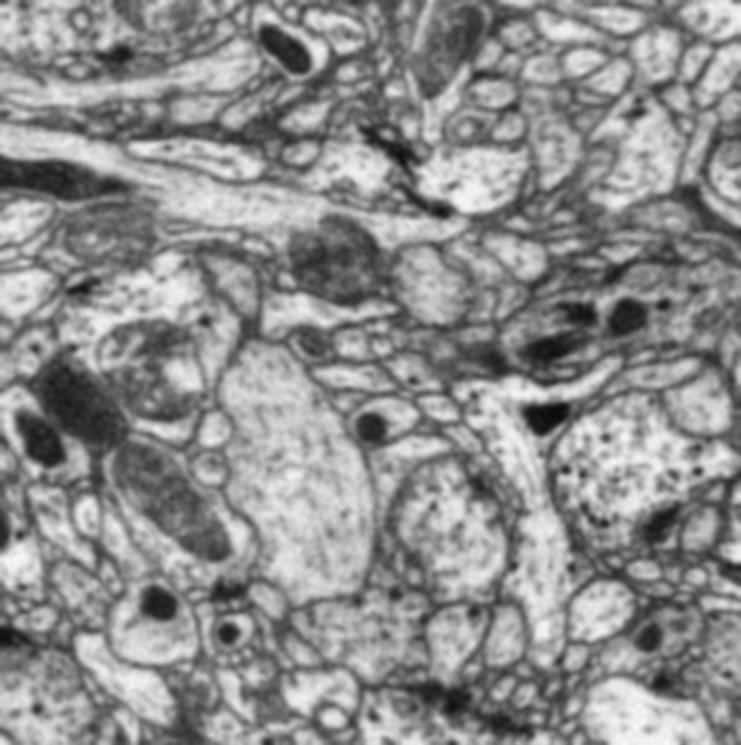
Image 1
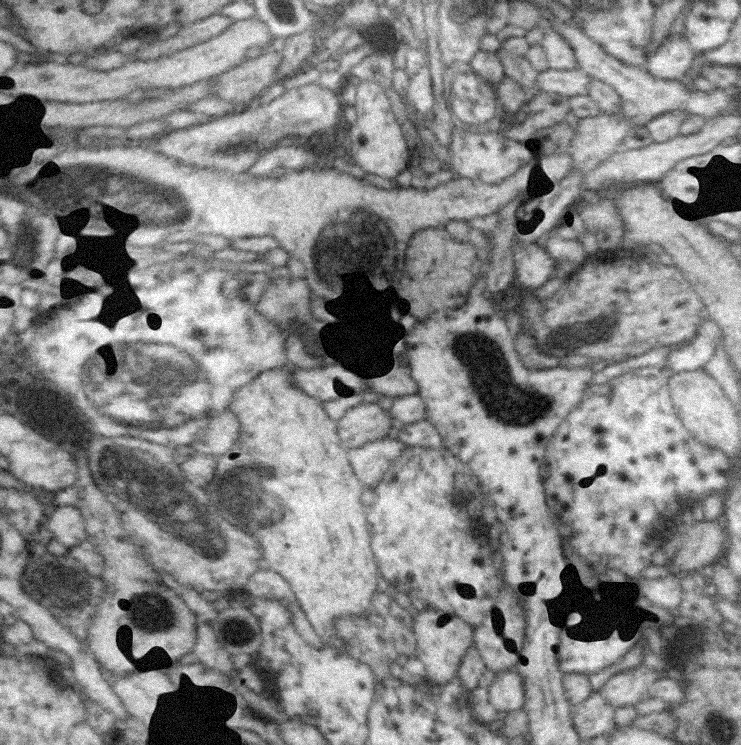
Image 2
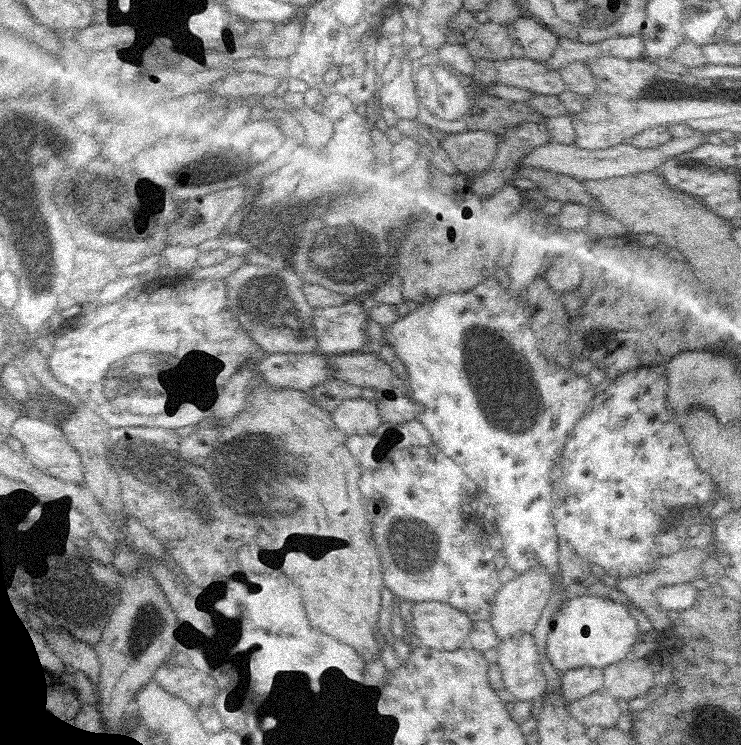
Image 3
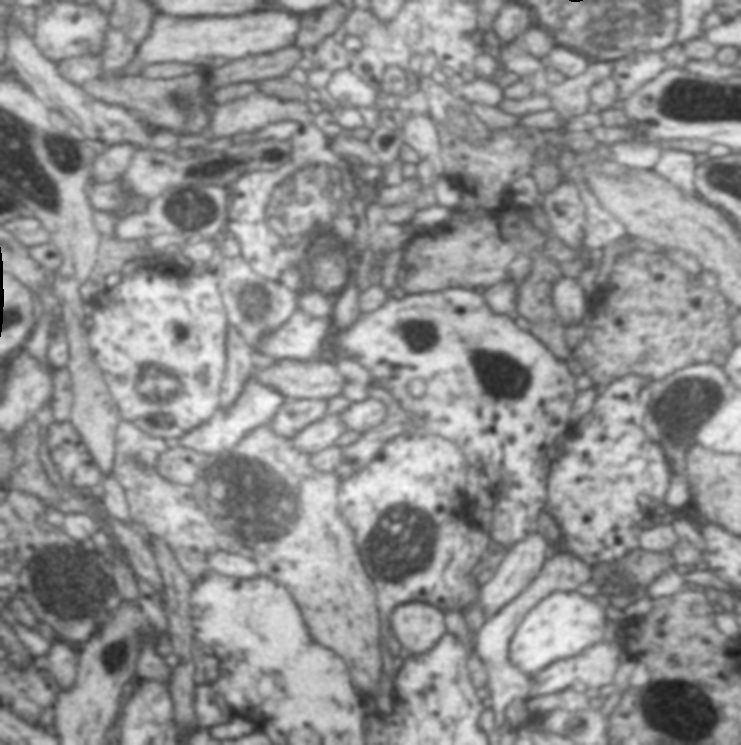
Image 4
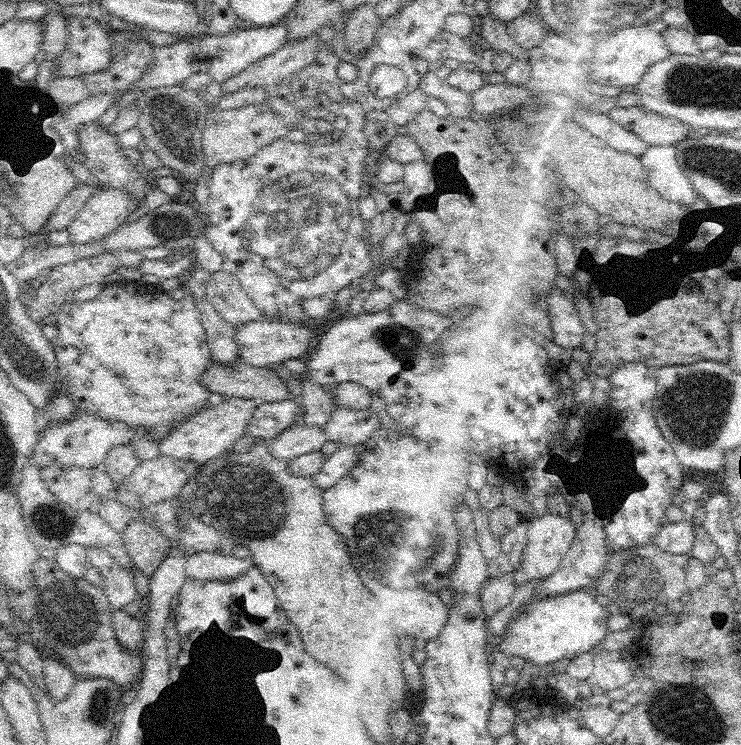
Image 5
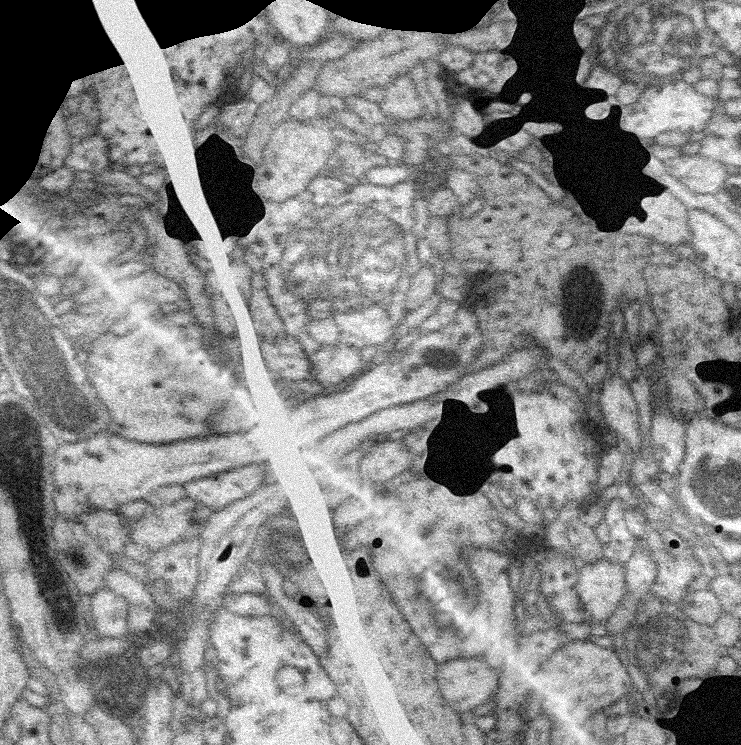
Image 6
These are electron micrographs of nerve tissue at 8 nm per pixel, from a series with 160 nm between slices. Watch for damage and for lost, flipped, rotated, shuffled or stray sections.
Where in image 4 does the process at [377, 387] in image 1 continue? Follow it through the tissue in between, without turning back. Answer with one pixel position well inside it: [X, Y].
[255, 406]

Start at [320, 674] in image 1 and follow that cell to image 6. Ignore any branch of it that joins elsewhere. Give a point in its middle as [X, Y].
[278, 742]

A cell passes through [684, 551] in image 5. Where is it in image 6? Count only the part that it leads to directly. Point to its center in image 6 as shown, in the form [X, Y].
[702, 607]

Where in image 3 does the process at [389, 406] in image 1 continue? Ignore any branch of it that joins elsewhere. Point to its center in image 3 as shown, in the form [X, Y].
[361, 417]

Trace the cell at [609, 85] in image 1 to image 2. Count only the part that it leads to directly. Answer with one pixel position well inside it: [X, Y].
[573, 83]

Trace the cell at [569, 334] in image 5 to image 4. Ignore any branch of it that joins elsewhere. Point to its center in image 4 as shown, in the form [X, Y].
[571, 304]

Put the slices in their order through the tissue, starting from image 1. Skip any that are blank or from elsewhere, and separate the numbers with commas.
1, 2, 3, 4, 5, 6

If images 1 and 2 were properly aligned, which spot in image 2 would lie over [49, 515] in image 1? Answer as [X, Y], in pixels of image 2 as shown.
[38, 519]

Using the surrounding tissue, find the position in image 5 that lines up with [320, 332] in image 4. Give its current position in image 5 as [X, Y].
[325, 341]

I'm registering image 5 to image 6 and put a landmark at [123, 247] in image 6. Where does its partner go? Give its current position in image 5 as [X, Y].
[100, 224]

